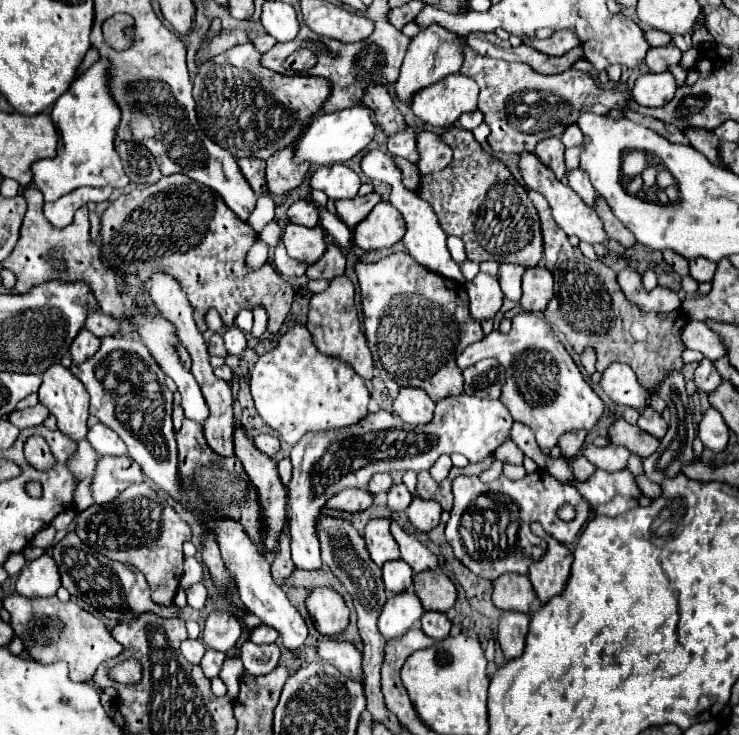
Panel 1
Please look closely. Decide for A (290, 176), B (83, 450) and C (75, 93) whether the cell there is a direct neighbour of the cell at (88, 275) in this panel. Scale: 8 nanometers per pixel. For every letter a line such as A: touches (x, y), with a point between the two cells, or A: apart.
A: apart
B: apart
C: touches (39, 190)

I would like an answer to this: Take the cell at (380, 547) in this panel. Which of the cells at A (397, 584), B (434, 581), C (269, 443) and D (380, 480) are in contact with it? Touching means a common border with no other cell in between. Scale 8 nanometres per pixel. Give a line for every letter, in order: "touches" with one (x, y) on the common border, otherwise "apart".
A: touches (391, 560)
B: apart
C: apart
D: apart

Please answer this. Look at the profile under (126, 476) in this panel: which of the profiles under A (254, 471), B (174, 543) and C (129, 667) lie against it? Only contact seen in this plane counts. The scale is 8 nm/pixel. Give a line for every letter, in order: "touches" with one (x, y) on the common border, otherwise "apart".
A: apart
B: touches (119, 494)
C: apart

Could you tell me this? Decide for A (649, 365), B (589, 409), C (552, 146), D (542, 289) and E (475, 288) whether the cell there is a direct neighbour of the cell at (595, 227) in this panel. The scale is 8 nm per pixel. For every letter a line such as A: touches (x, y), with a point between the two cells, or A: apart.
A: touches (550, 210)
B: apart
C: touches (546, 166)
D: apart
E: apart

